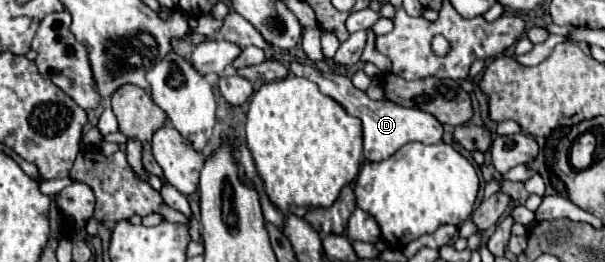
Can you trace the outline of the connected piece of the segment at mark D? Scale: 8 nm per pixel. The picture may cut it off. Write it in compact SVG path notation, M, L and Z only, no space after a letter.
M291 61L289 65L291 73L297 75L297 77L307 77L311 81L315 81L321 91L329 97L333 97L335 101L339 101L351 115L359 117L362 123L363 133L363 153L365 153L365 159L369 161L383 161L387 157L391 157L397 149L401 149L405 143L411 143L411 141L419 141L423 145L433 145L433 143L439 143L441 141L441 135L443 135L443 127L441 123L431 115L431 113L425 113L421 109L407 109L407 107L401 107L397 103L391 103L391 101L373 101L367 97L365 91L359 91L349 77L337 73L337 71L329 71L329 73L323 73L319 71L315 65L309 65L309 63L299 63L299 61Z

